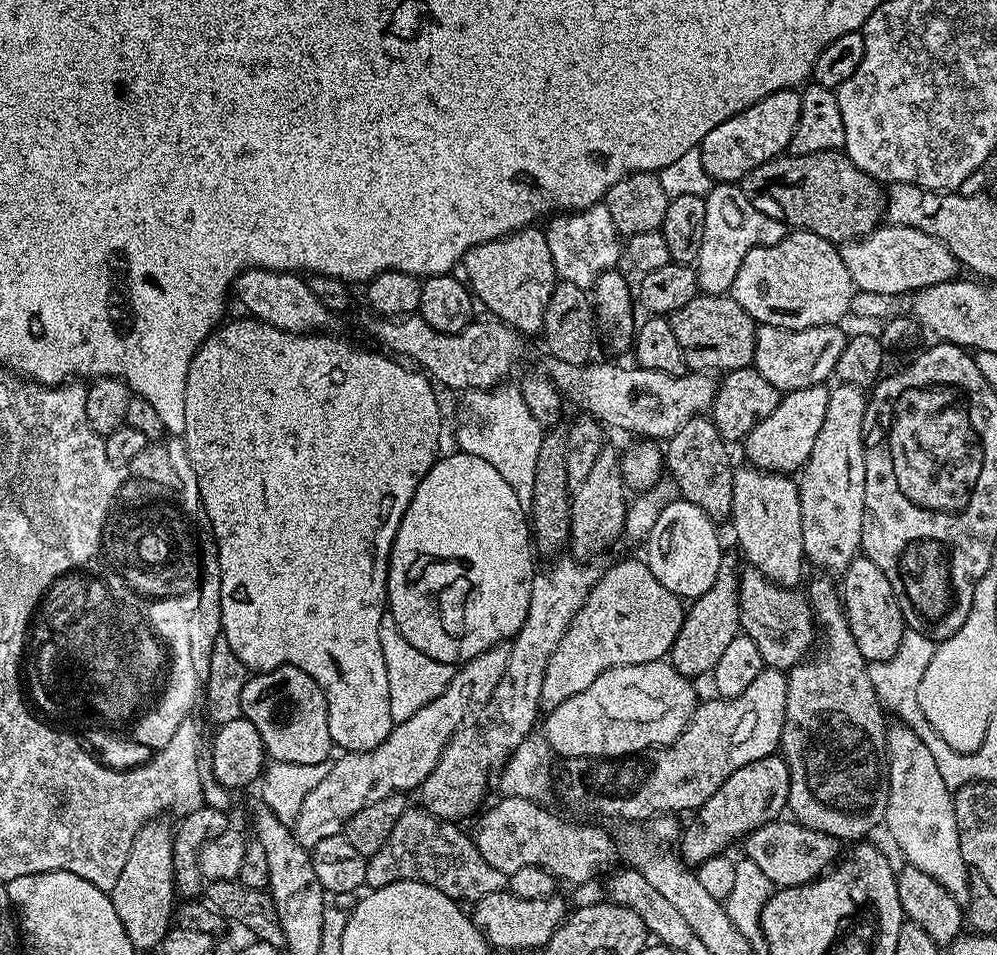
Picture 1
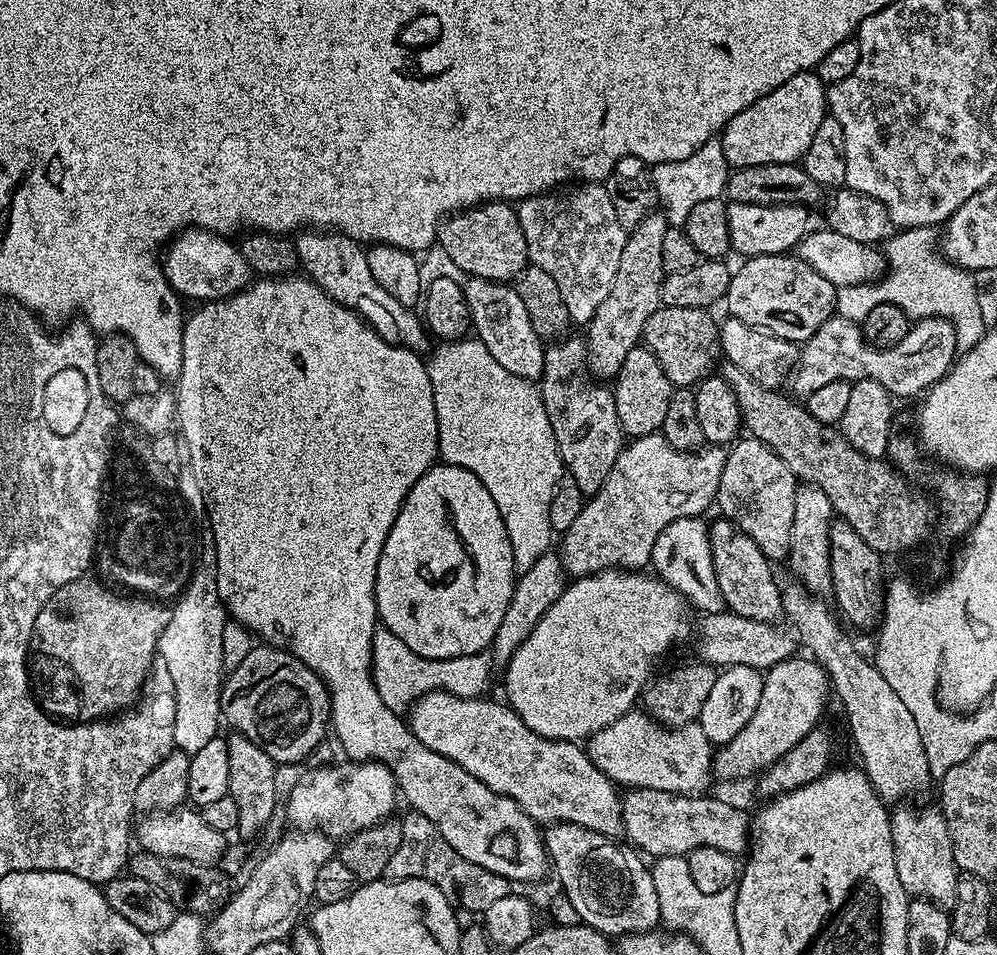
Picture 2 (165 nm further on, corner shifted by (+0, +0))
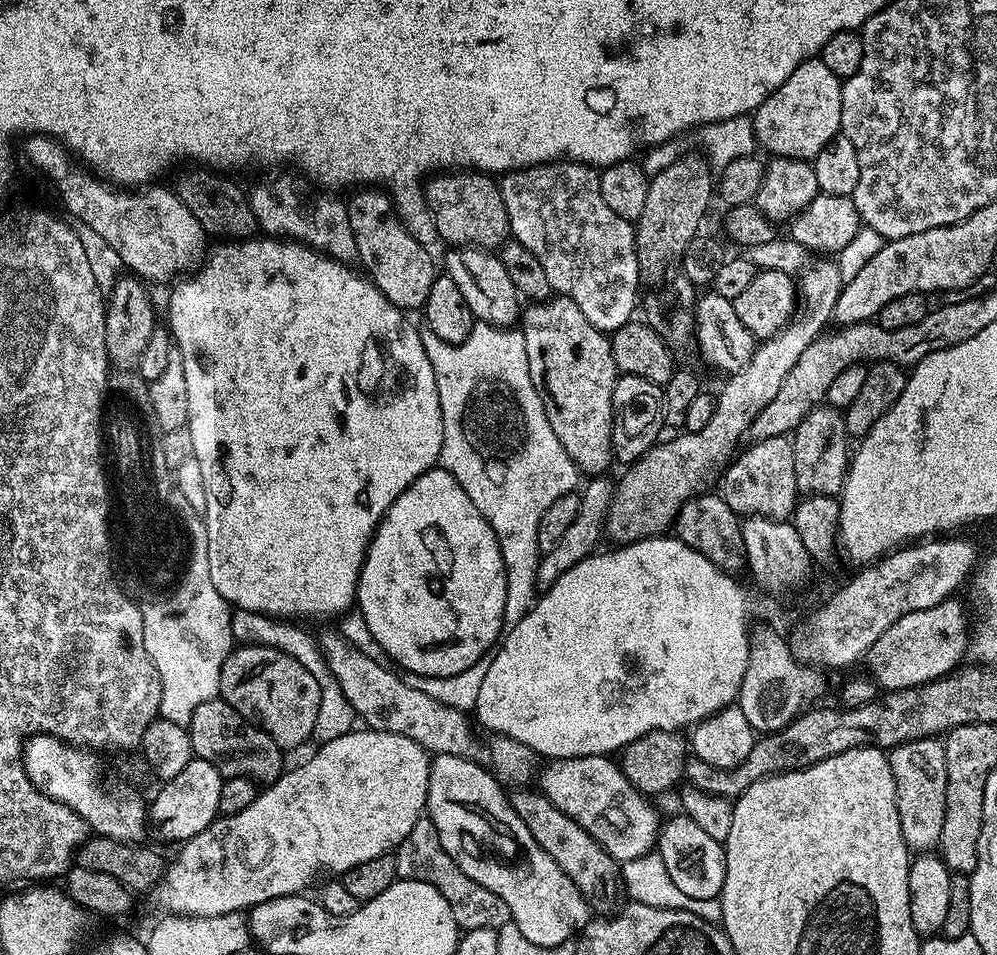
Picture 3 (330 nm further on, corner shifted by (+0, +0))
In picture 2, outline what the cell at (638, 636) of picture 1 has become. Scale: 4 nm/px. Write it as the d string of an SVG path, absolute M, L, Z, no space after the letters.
M727 610L705 615L702 621L704 621L704 648L712 655L711 663L716 666L745 664L751 668L767 670L778 662L791 660L798 648L793 633L783 632L782 629L776 628L780 626L775 623L766 624L757 620L747 620Z

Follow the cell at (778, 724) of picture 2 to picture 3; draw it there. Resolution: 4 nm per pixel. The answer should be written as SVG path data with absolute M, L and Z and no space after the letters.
M949 598L933 608L902 614L902 618L868 648L866 672L881 689L916 690L949 675L959 665L956 663L970 648L970 628L964 625L964 614L954 601Z

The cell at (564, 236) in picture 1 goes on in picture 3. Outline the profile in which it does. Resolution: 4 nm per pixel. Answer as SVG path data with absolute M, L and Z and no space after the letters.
M552 161L550 164L539 164L534 167L528 167L528 168L522 168L518 171L510 172L510 173L505 173L502 177L501 180L499 181L499 186L500 186L500 193L502 194L503 202L506 205L506 212L507 212L507 217L510 218L510 226L511 226L511 237L519 244L522 244L526 246L528 250L532 254L534 254L534 258L538 259L538 262L541 263L542 265L542 270L545 271L546 273L546 278L549 279L550 286L552 288L553 293L556 293L557 295L561 296L566 296L570 298L572 302L576 306L578 306L578 310L582 311L582 314L585 315L587 319L589 319L590 324L594 326L596 329L598 329L600 332L605 333L605 334L611 334L615 332L616 330L620 329L622 325L629 323L631 321L631 316L633 310L634 310L634 304L638 302L638 296L636 300L636 294L638 292L638 282L640 283L641 281L641 275L640 275L640 267L637 262L637 254L636 254L636 246L635 246L635 234L634 234L634 226L633 223L629 220L626 220L624 218L619 217L618 214L615 214L614 210L610 209L610 206L607 205L606 200L602 198L602 192L601 192L601 182L600 182L600 175L599 171L595 168L592 167L591 165L583 164L580 161Z

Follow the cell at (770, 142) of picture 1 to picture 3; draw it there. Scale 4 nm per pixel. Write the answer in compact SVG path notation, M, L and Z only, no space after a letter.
M818 58L804 60L778 86L773 92L756 107L752 116L752 126L756 136L756 143L761 149L772 152L773 157L785 156L795 160L815 160L818 150L830 142L830 138L841 135L840 123L842 122L842 80L841 77L835 76L830 69L826 67L826 62Z

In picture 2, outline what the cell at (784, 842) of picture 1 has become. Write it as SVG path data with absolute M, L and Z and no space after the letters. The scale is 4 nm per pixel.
M634 788L625 791L622 796L622 811L624 814L625 837L629 836L641 853L649 852L652 858L661 856L687 857L689 852L699 848L717 848L723 852L740 854L750 844L750 816L742 809L727 804L724 800L710 800L709 795L703 796L676 796L673 792L659 792L653 788Z

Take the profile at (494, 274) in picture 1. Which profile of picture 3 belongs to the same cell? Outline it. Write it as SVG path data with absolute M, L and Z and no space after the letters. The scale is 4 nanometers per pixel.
M475 170L433 175L424 189L424 202L432 211L437 237L450 244L448 246L468 245L496 250L509 239L510 218L507 217L499 183L491 175Z

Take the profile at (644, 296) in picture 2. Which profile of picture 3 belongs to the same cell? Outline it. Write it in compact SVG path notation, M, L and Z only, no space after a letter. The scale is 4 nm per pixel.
M689 154L684 158L680 159L678 162L674 163L673 166L668 166L666 170L662 170L661 174L658 174L649 179L648 188L646 192L645 199L645 208L642 209L642 214L639 215L639 218L634 222L634 234L635 234L635 246L636 246L636 254L637 254L637 262L640 267L640 275L641 277L647 281L652 280L654 278L660 278L663 276L664 272L668 268L668 264L672 261L672 263L684 252L686 246L689 242L695 237L701 228L700 222L710 204L710 198L714 196L714 174L709 166L708 162L703 158L698 156L698 158L694 157L694 154Z

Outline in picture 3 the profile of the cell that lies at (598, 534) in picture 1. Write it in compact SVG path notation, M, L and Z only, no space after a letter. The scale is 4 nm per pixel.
M561 295L525 307L522 312L522 331L526 342L526 358L530 362L530 378L534 382L534 390L538 390L538 398L542 398L550 426L554 434L558 434L558 442L562 442L566 454L570 454L585 477L603 477L607 473L604 471L614 464L612 395L618 369L612 357L611 339L592 326L570 298Z

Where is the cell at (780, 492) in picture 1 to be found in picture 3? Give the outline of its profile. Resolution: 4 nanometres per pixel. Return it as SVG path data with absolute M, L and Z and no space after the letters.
M775 436L774 438L757 440L749 445L744 453L741 451L724 469L722 495L726 506L730 506L730 510L734 510L736 515L741 518L765 516L770 520L788 520L796 511L798 503L798 493L794 482L794 450L791 439L788 436Z

